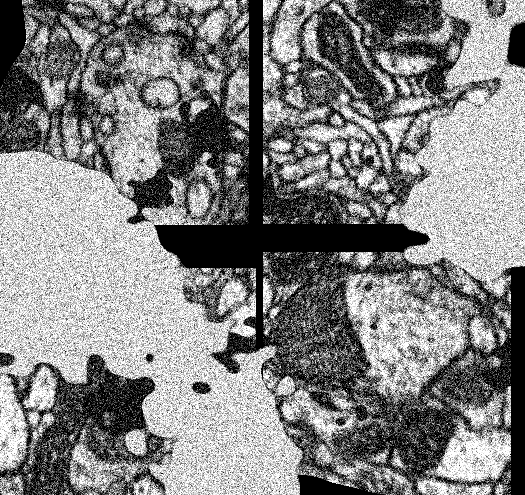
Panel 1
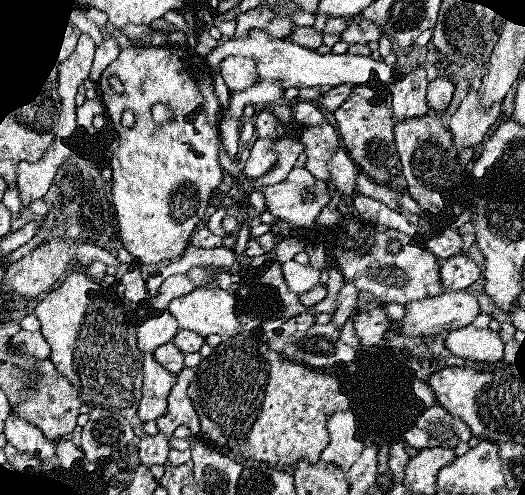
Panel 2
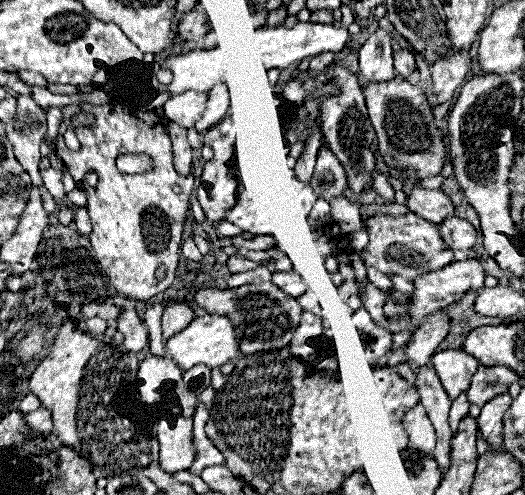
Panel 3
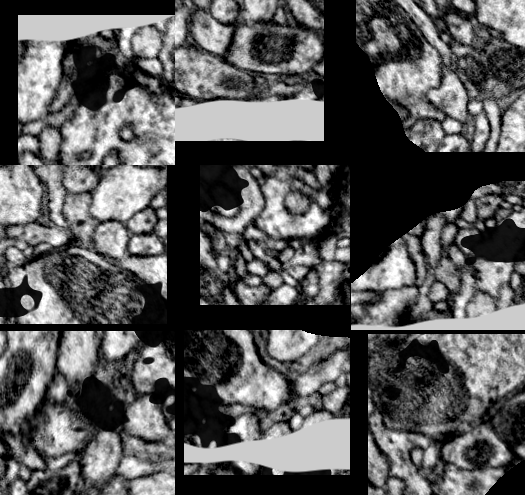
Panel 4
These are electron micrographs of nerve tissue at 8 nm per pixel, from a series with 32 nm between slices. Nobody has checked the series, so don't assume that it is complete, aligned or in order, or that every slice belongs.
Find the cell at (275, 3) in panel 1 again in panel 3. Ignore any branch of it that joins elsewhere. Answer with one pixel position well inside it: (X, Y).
(294, 92)

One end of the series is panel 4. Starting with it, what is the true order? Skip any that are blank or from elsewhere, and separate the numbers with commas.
4, 2, 3, 1

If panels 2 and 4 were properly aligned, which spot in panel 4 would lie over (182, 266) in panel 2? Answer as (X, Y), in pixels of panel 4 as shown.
(58, 189)

